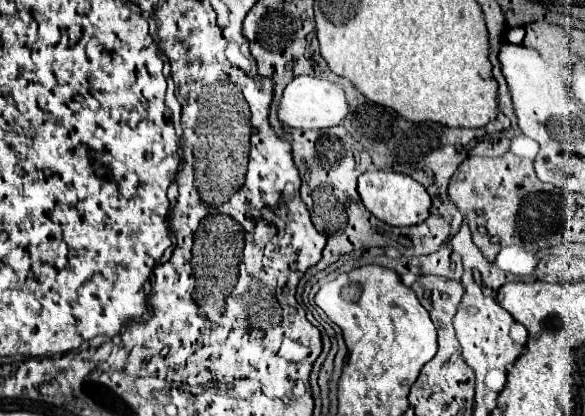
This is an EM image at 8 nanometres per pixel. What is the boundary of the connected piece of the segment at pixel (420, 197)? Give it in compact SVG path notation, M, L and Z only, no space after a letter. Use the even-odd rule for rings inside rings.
M369 170L359 176L357 192L361 196L361 202L365 208L379 218L381 222L387 222L391 226L415 226L427 220L431 198L425 192L421 184L417 184L411 176L397 174L397 172L381 172L381 170Z

